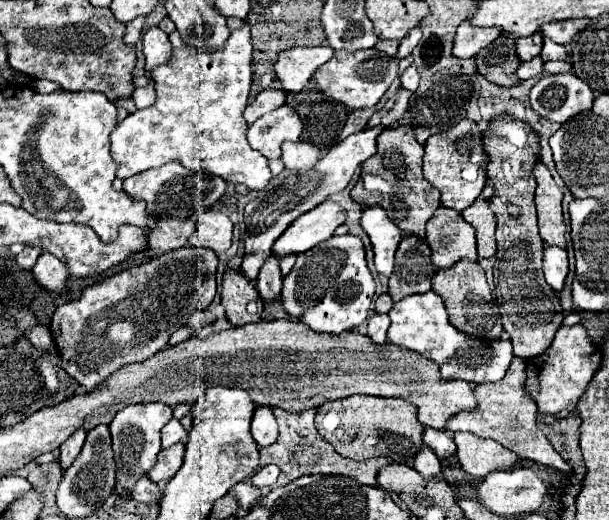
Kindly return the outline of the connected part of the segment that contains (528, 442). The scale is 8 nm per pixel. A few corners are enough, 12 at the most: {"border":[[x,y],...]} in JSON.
{"border":[[526,361],[476,385],[476,413],[448,431],[494,439],[520,459],[574,469],[536,425]]}

